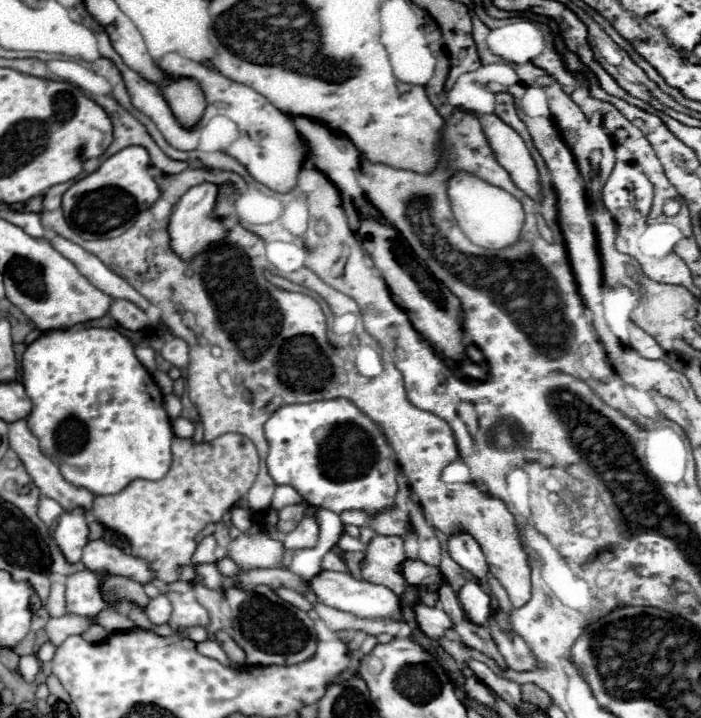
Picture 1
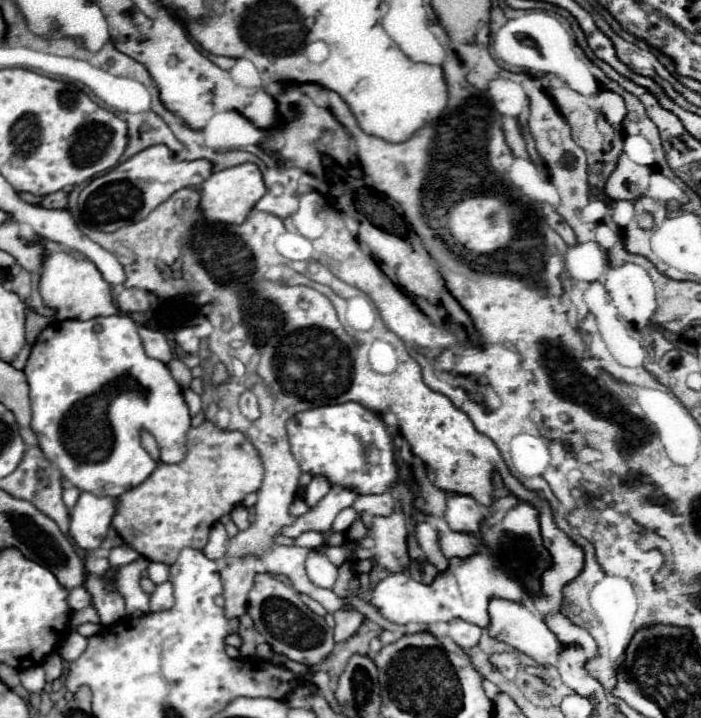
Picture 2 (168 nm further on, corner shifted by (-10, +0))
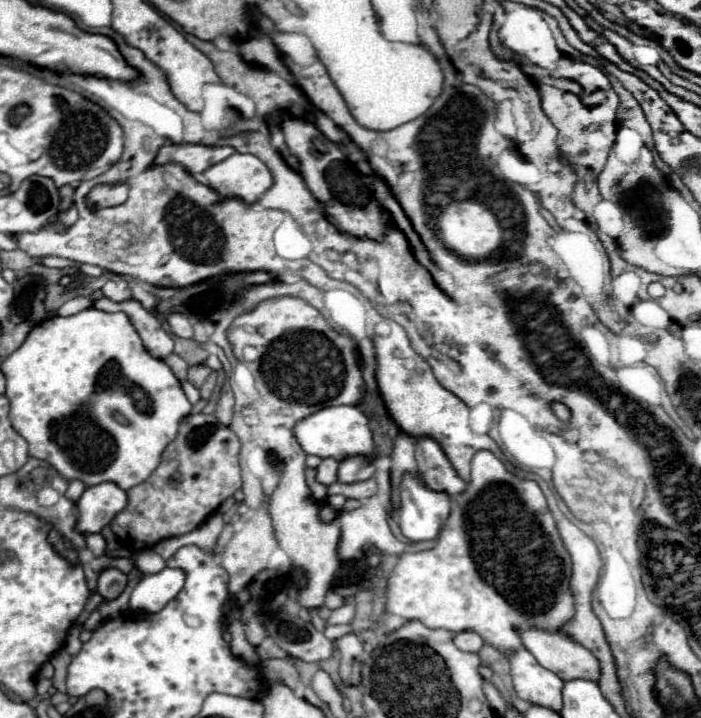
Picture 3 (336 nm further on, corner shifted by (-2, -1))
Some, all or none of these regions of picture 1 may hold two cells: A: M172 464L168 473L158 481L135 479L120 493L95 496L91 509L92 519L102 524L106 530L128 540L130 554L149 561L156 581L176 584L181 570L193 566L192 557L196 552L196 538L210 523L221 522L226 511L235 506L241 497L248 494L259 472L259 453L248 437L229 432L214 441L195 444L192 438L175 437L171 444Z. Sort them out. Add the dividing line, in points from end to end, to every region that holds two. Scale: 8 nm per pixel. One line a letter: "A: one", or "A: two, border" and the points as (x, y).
A: one

